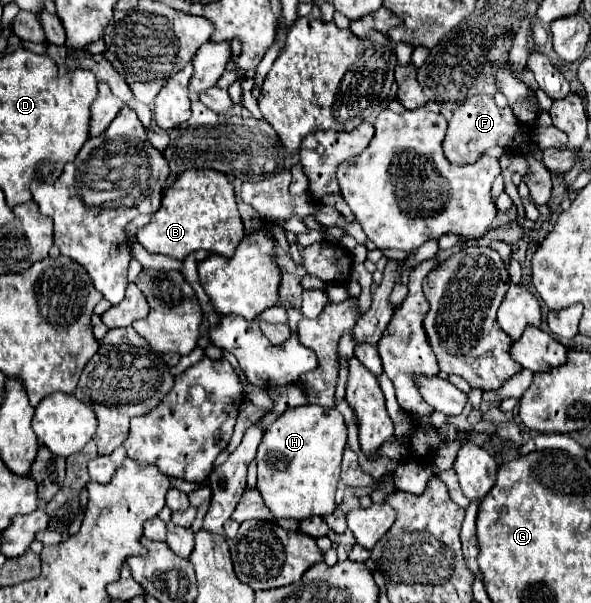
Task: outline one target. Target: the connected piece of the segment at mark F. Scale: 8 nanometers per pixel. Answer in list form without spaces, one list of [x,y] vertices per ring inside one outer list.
[[[480,95],[480,97],[468,99],[462,107],[454,111],[448,123],[442,149],[444,149],[446,159],[450,159],[450,163],[466,165],[466,163],[474,163],[476,157],[480,157],[488,149],[488,145],[500,145],[506,149],[526,153],[528,151],[526,141],[530,141],[530,127],[520,125],[516,117],[512,115],[510,107],[498,107],[492,97]]]

